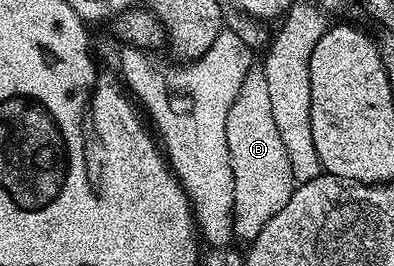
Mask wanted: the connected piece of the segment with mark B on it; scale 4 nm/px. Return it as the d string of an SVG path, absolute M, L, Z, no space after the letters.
M254 63L239 87L238 96L226 119L226 143L230 150L230 167L234 176L234 211L232 212L233 238L243 244L251 241L280 211L296 186L290 168L290 157L279 138L274 115L271 114L270 95L267 91L263 66Z

